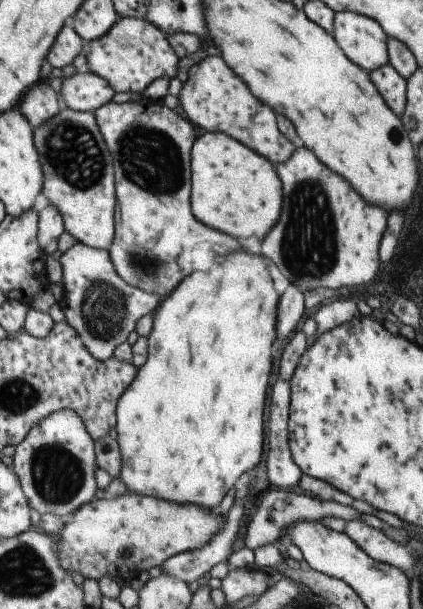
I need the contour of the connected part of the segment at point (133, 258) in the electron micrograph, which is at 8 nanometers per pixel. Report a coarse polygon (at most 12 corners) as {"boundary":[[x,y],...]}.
{"boundary":[[91,113],[114,167],[122,281],[167,297],[241,251],[191,214],[187,119]]}

